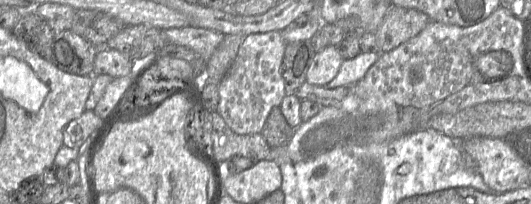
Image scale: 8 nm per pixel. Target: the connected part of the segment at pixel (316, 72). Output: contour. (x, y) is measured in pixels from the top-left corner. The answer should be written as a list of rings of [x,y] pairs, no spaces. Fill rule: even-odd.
[[[326,46],[315,54],[306,73],[306,83],[325,86],[337,75],[342,61],[336,46]]]

